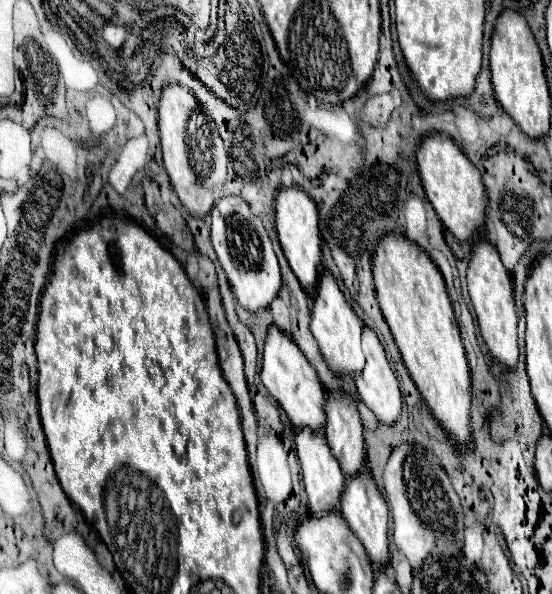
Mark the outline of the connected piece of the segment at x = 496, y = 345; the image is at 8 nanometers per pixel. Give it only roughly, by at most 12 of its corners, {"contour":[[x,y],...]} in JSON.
{"contour":[[487,240],[473,246],[467,286],[491,356],[519,358],[511,276]]}

